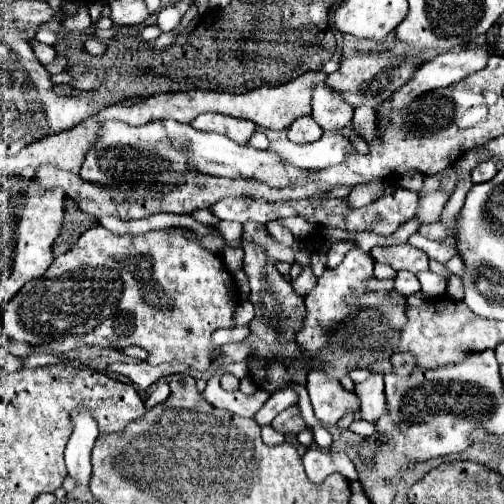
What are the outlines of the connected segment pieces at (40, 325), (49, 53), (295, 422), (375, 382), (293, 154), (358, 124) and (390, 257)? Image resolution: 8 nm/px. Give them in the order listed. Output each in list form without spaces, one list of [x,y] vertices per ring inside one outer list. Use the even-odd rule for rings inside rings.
[[[94,226],[80,236],[72,250],[58,256],[44,276],[26,282],[4,304],[2,322],[14,340],[30,342],[40,350],[70,352],[84,344],[118,350],[134,344],[152,354],[152,366],[176,358],[190,362],[196,370],[208,370],[216,350],[212,332],[234,326],[234,310],[238,300],[240,294],[236,294],[236,284],[222,258],[204,250],[196,238],[164,230],[146,232],[140,236],[118,236],[102,226]]]
[[[32,40],[32,50],[34,50],[34,54],[36,54],[36,58],[42,62],[42,64],[48,64],[48,62],[52,62],[54,58],[56,58],[56,52],[54,52],[54,48],[52,46],[46,46],[46,44],[40,44],[38,40]]]
[[[292,406],[284,412],[280,412],[276,418],[274,418],[274,424],[272,428],[280,434],[298,434],[300,430],[306,428],[304,420],[300,418],[300,412],[298,412],[298,406]]]
[[[372,372],[364,382],[356,384],[354,394],[360,398],[362,420],[374,422],[384,414],[384,374]]]
[[[324,132],[318,142],[312,144],[294,144],[290,140],[276,140],[270,142],[270,152],[278,154],[284,162],[304,168],[304,170],[314,170],[314,168],[328,168],[336,166],[344,160],[346,150],[348,150],[350,140],[342,134],[336,132]]]
[[[360,106],[355,109],[352,122],[354,130],[364,138],[364,140],[372,140],[376,138],[376,110],[368,108],[368,106]]]
[[[400,244],[390,248],[372,248],[370,254],[376,262],[390,264],[396,272],[408,270],[416,274],[422,270],[428,270],[428,256],[410,244]]]

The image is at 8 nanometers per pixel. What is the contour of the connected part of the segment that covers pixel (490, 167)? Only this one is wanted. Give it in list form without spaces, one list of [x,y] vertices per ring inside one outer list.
[[[488,160],[488,162],[482,162],[480,166],[476,166],[476,168],[472,170],[472,180],[474,180],[474,184],[488,182],[488,180],[492,180],[492,178],[496,176],[496,172],[498,172],[498,168],[494,166],[492,160]]]

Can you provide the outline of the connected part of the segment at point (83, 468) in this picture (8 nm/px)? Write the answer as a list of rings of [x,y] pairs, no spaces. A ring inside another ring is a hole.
[[[76,406],[70,414],[72,436],[66,446],[66,468],[78,484],[90,480],[90,452],[98,438],[98,424],[88,406]]]

